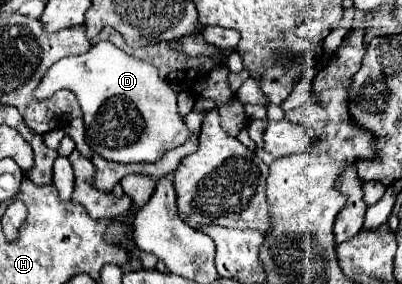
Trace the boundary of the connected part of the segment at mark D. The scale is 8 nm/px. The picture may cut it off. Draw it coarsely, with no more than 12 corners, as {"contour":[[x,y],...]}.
{"contour":[[109,41],[57,61],[37,101],[75,93],[115,163],[183,145],[177,93]]}

